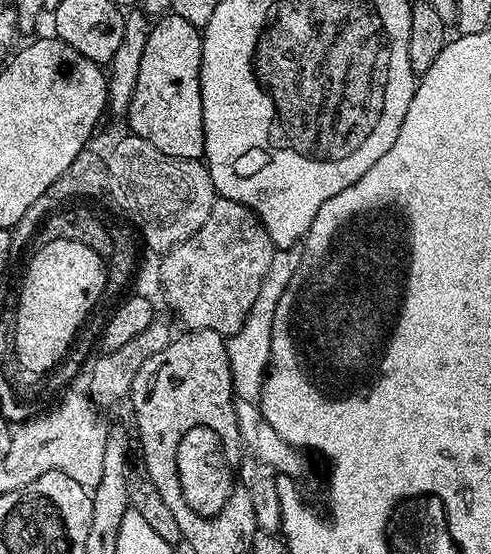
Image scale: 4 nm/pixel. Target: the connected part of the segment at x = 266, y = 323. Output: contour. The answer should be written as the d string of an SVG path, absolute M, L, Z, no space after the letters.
M297 245L278 248L275 251L273 261L270 262L269 270L262 281L261 291L258 293L246 321L243 322L241 329L235 335L227 339L231 384L238 399L249 401L250 403L258 402L268 361L271 359L273 315L276 312L277 303L287 291L295 271L297 271L301 257L302 248Z

